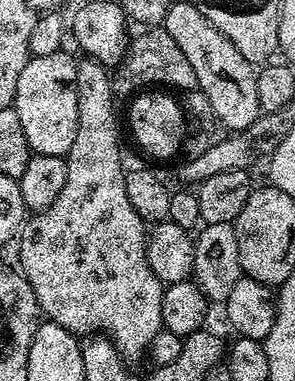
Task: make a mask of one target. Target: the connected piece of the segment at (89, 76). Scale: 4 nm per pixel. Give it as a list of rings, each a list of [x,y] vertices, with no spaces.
[[[85,56],[77,64],[77,103],[79,104],[79,116],[77,117],[77,131],[75,132],[75,144],[67,156],[67,184],[63,186],[63,192],[50,206],[45,207],[43,212],[37,212],[26,221],[19,234],[19,243],[21,242],[21,266],[20,273],[25,275],[25,279],[31,284],[31,288],[37,297],[37,304],[40,313],[46,319],[67,328],[73,334],[78,336],[97,336],[105,335],[117,345],[118,352],[122,359],[137,358],[140,354],[144,355],[152,346],[155,336],[163,329],[161,321],[163,320],[163,296],[165,295],[165,286],[151,272],[151,264],[147,262],[147,252],[145,251],[145,239],[147,237],[147,223],[144,218],[131,208],[131,200],[127,200],[127,188],[125,187],[126,167],[121,167],[121,134],[117,131],[117,105],[119,99],[113,92],[113,80],[110,67],[104,66],[101,62]]]

